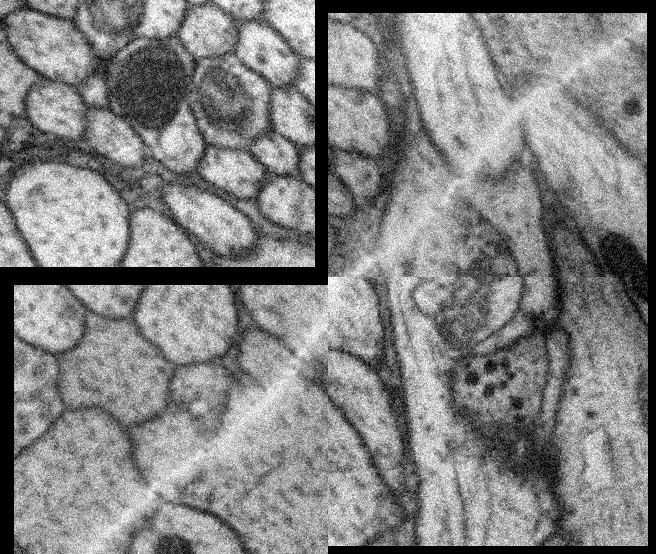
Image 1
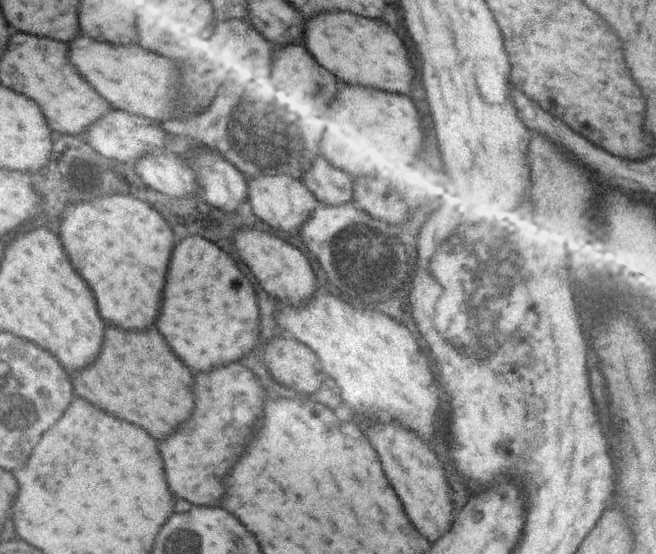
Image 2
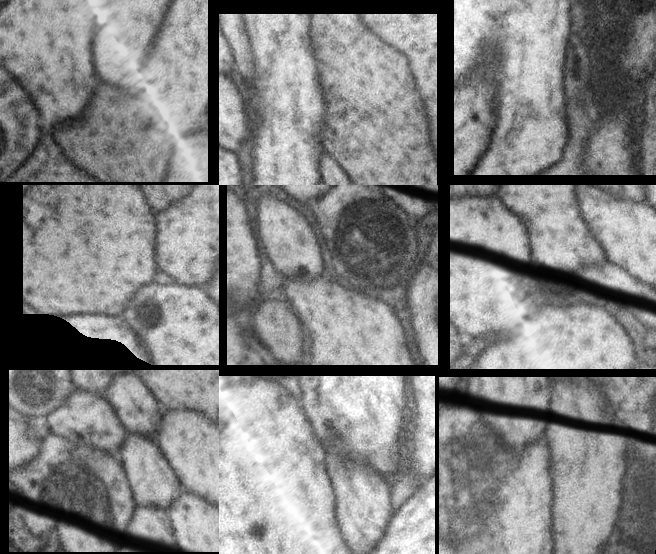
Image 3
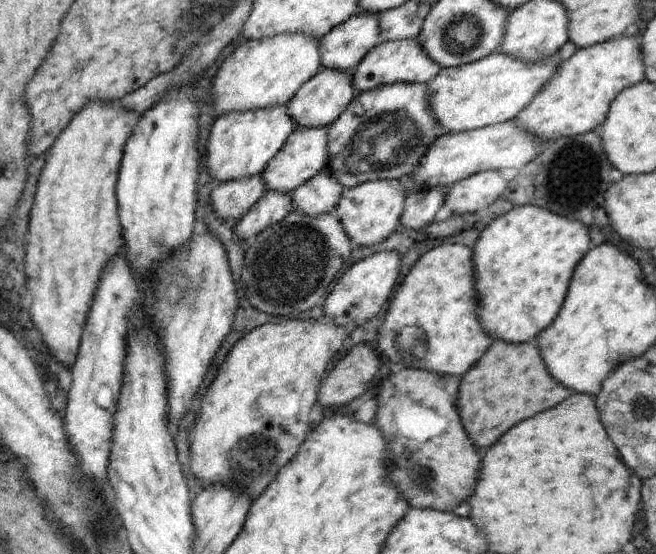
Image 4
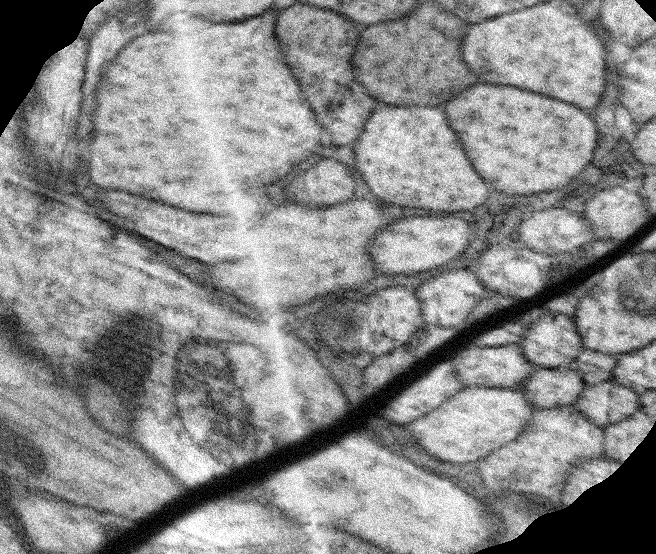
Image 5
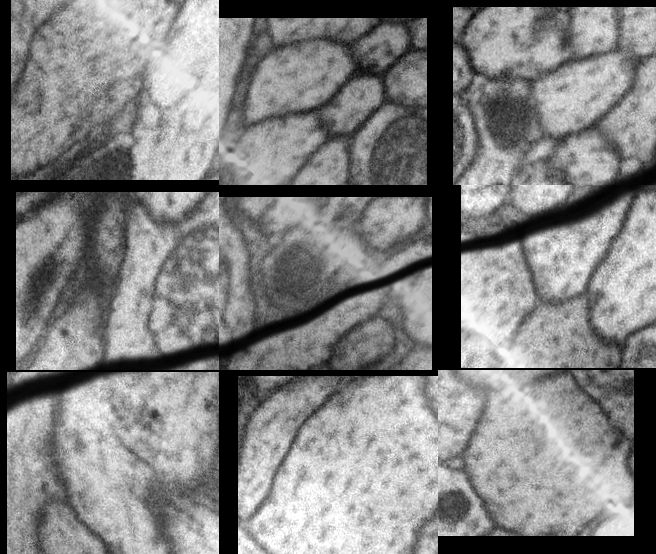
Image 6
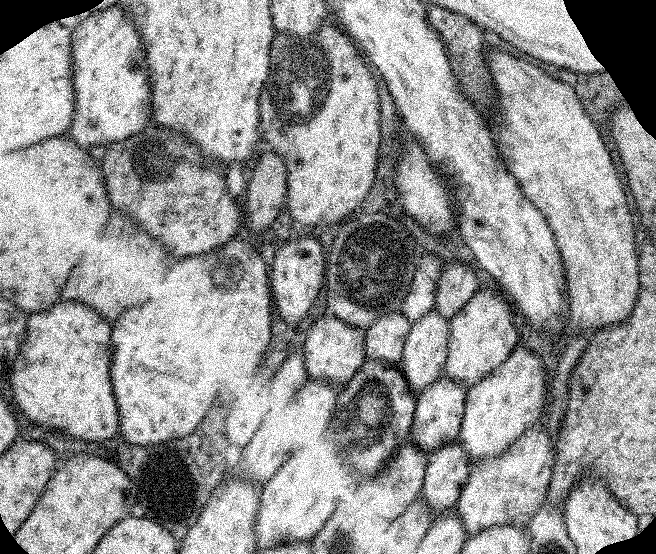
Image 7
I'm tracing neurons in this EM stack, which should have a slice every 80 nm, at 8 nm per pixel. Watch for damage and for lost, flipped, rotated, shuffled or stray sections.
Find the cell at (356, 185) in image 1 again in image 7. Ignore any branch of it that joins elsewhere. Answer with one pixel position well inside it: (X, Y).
(456, 285)

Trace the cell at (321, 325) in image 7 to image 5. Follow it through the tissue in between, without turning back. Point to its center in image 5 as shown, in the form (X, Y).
(448, 299)

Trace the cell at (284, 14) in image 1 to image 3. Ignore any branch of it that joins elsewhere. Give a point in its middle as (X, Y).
(215, 464)

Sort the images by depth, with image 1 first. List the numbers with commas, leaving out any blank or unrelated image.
1, 5, 6, 2, 3, 4, 7

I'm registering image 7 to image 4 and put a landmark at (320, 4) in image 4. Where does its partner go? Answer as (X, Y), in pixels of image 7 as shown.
(487, 508)

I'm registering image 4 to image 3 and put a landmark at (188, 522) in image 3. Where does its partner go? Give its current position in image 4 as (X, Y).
(281, 123)

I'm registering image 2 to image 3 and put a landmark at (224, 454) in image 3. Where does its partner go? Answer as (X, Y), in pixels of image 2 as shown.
(269, 477)

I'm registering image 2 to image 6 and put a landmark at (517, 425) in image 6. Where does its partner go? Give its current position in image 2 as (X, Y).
(115, 465)

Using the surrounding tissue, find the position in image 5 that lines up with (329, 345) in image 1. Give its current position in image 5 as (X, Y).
(270, 228)

